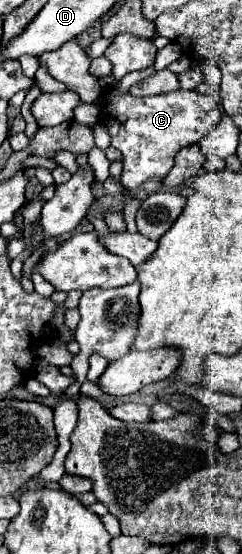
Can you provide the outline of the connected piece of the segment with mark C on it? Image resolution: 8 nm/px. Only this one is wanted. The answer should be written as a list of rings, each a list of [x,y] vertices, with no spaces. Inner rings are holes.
[[[186,89],[154,97],[132,97],[128,93],[112,97],[110,93],[102,93],[98,107],[102,123],[112,139],[110,145],[120,149],[124,155],[122,185],[126,189],[138,189],[148,179],[164,181],[174,165],[176,153],[182,147],[198,143],[222,119],[222,113],[212,97]]]

